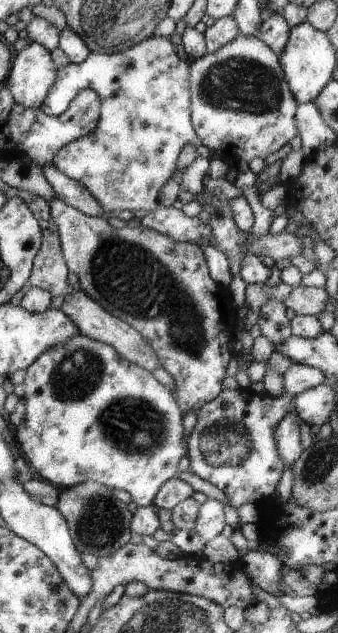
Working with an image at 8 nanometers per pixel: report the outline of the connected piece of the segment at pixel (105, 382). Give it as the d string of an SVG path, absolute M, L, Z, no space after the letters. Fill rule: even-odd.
M76 334L76 336L72 336L72 338L64 340L64 342L56 342L56 346L50 346L25 370L26 378L23 383L26 387L26 394L24 394L23 398L26 403L26 414L24 414L24 420L16 428L16 440L18 440L20 448L22 448L22 454L26 456L26 460L29 462L32 474L50 482L58 490L94 480L94 482L100 482L100 484L104 484L109 488L117 488L128 492L132 502L136 503L138 507L153 505L160 486L170 478L175 477L178 471L178 463L188 454L186 434L184 434L184 426L182 425L183 414L178 402L176 402L176 398L174 398L172 389L160 384L152 371L145 370L132 362L128 362L128 360L124 360L112 346L97 342L82 334Z

